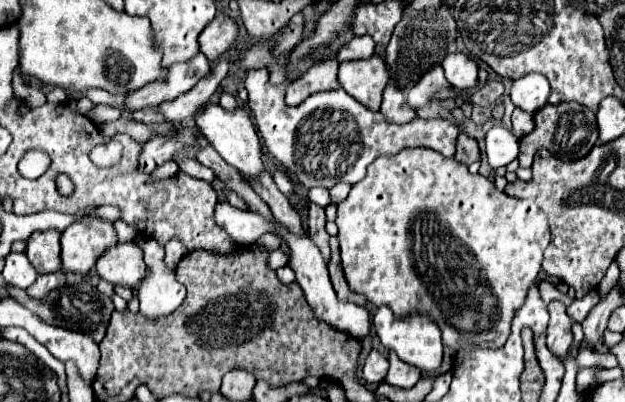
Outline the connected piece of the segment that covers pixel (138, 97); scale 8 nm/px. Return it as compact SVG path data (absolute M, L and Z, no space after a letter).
M199 52L193 60L169 66L167 78L163 82L151 82L151 86L139 88L129 94L125 108L139 110L145 106L157 106L163 100L175 100L179 94L189 92L209 70L211 64L207 56Z

